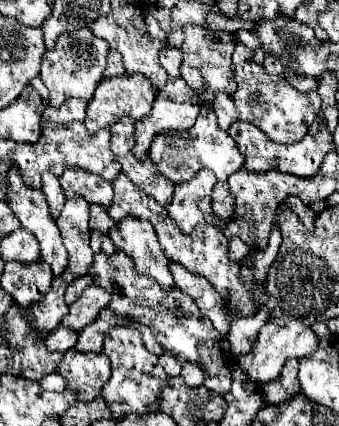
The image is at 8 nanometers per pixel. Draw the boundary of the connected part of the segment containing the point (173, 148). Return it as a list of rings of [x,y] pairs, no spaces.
[[[201,108],[197,122],[189,128],[189,130],[171,130],[171,132],[163,132],[157,134],[151,142],[149,148],[149,158],[155,164],[155,168],[167,176],[169,180],[191,180],[201,168],[209,168],[215,172],[217,176],[217,184],[213,188],[213,210],[217,216],[227,218],[233,214],[235,208],[235,196],[231,194],[229,186],[227,186],[227,178],[237,172],[239,168],[243,168],[245,158],[239,152],[235,140],[223,132],[217,126],[217,118],[213,108]]]

